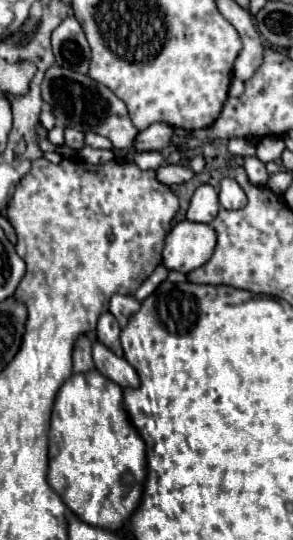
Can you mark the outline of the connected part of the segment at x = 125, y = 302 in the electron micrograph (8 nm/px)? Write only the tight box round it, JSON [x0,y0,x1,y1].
[110,296,140,328]

